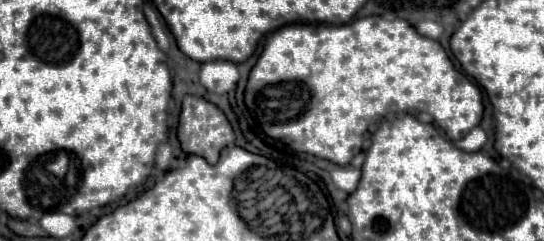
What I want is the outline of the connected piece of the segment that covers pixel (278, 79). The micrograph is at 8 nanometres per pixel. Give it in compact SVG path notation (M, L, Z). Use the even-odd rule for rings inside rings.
M365 17L365 19L357 19L355 23L347 23L347 25L287 25L287 27L281 27L277 31L273 31L267 39L265 39L265 45L263 45L263 51L255 63L255 67L251 69L249 73L249 81L247 81L247 87L245 87L245 105L249 109L249 113L253 115L253 119L257 121L257 125L263 129L263 133L275 141L281 141L285 143L287 147L295 149L295 151L301 151L301 153L309 153L309 155L315 155L315 157L321 157L321 159L327 159L327 161L333 161L337 165L347 165L359 151L361 151L361 145L363 145L363 133L367 131L369 123L377 121L375 117L385 117L387 113L395 111L425 111L429 113L435 123L447 133L449 139L461 139L465 137L473 127L479 125L481 121L481 115L483 115L483 101L481 101L481 91L477 85L473 85L469 81L467 75L455 71L451 59L447 57L445 49L433 41L433 39L427 39L427 37L421 37L407 21L403 19L393 19L393 21L387 21L387 19L381 19L381 17Z

